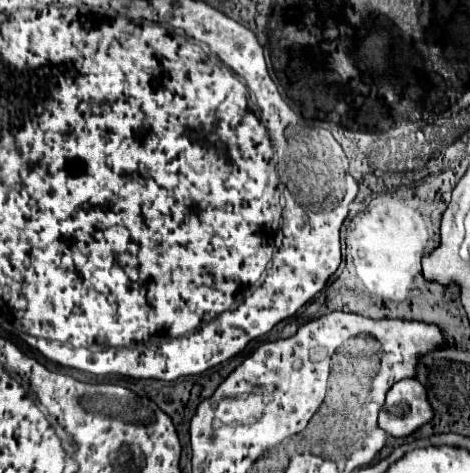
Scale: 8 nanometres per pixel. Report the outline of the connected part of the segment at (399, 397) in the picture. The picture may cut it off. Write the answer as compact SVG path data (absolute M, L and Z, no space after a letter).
M411 377L397 381L387 393L385 407L379 413L379 427L393 437L405 437L433 421L433 417L425 385Z

